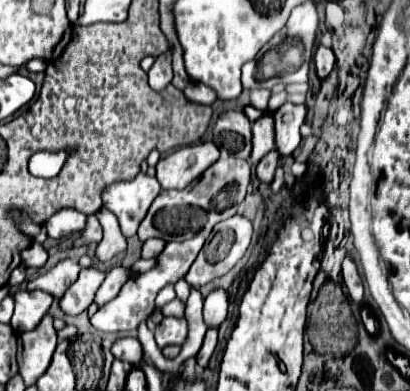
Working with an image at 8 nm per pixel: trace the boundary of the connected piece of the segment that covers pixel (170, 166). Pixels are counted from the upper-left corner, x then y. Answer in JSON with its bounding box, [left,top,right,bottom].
[156,142,220,190]

